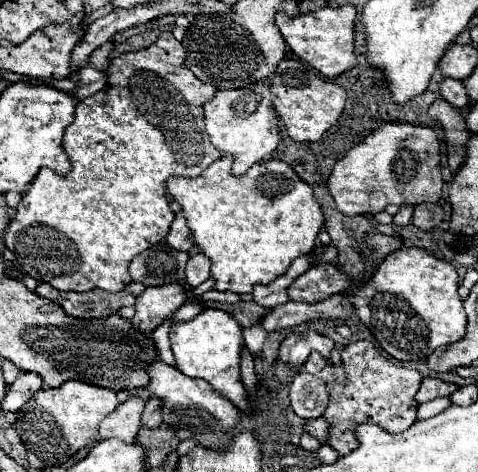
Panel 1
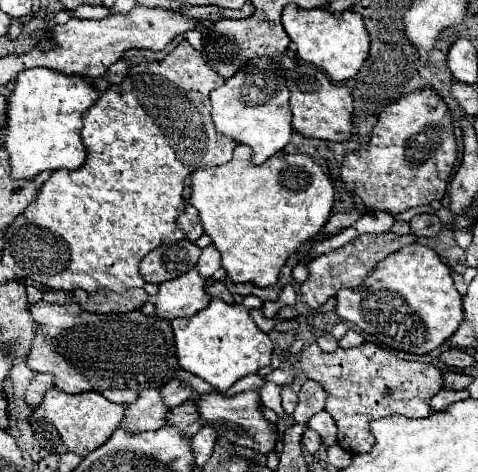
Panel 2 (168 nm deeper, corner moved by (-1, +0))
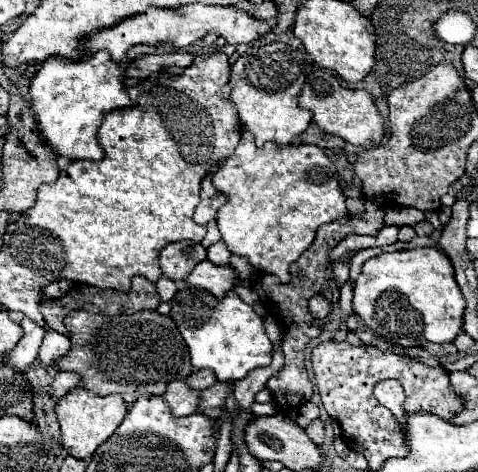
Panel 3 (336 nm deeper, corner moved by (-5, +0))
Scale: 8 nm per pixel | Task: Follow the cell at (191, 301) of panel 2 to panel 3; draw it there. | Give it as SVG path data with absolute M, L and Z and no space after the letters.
M204 260L192 270L192 274L186 278L188 288L200 288L210 292L214 298L224 298L228 290L236 284L236 274L230 266L214 266L212 262Z

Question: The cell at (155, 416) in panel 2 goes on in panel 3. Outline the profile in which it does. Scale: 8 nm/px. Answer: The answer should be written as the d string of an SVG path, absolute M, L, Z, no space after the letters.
M174 380L174 382L170 382L170 386L162 394L162 398L168 402L172 416L188 416L188 414L196 412L198 394L200 392L188 388L186 382Z

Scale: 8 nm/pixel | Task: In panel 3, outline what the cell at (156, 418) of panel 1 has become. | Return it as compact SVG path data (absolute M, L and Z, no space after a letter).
M196 370L196 372L192 372L192 374L186 378L186 384L188 384L192 390L198 390L198 392L210 388L214 382L216 382L216 378L214 378L208 370Z

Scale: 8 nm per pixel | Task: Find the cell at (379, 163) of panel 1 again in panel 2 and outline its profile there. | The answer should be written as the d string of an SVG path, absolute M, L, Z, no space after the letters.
M418 88L400 100L388 104L378 116L378 124L374 126L372 138L358 152L346 154L340 176L350 194L356 194L366 210L382 210L390 214L400 214L408 208L424 206L434 200L442 200L446 192L448 176L458 160L458 144L454 136L454 120L448 104L430 88Z

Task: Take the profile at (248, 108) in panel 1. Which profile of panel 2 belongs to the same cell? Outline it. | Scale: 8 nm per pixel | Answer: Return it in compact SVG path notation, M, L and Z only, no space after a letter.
M282 54L274 58L252 58L244 68L228 78L224 86L210 92L212 120L218 132L232 136L240 144L248 144L254 150L254 164L262 164L270 156L278 154L292 138L294 128L288 98L290 92L282 68Z

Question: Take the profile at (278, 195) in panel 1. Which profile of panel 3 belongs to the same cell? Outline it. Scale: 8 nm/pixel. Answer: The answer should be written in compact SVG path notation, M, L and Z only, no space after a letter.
M242 132L242 140L236 152L228 160L224 160L224 166L220 166L218 172L214 172L212 184L220 194L226 196L226 204L218 208L216 224L230 254L248 258L254 270L274 274L280 278L280 282L290 282L288 266L298 260L300 254L312 244L316 230L326 222L334 222L346 216L344 194L340 192L336 168L330 158L314 144L284 148L268 144L258 148L252 140L252 134Z

